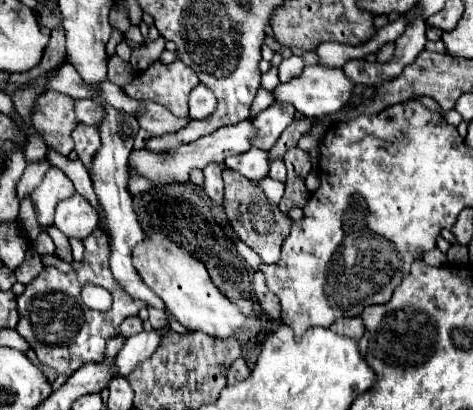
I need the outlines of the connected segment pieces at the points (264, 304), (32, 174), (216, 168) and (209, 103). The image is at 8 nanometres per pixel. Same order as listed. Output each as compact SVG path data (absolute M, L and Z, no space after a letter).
M256 270L256 274L254 274L252 288L254 288L254 296L256 296L260 308L262 308L270 318L278 318L278 316L280 316L280 302L278 302L278 298L276 298L272 292L268 292L268 288L266 288L266 284L264 284L264 274L258 272L258 270Z
M44 158L42 162L28 164L26 170L24 170L24 174L22 174L22 178L20 178L20 182L18 182L18 198L30 194L30 192L36 188L36 184L42 182L44 172L46 172L50 166L52 166L52 164L48 162L48 158Z
M210 164L204 168L204 192L216 206L224 206L224 182L220 164Z
M200 84L190 92L190 118L192 120L208 118L214 112L214 108L216 108L216 96L210 88Z

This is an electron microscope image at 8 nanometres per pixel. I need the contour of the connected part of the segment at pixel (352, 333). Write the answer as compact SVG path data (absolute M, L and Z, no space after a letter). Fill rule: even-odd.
M344 318L332 326L332 332L346 336L346 338L352 338L352 340L360 340L364 334L364 326L362 326L360 318Z

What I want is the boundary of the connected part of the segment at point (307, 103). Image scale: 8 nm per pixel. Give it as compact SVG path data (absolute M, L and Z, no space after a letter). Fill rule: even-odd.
M304 66L304 72L296 78L292 78L286 84L278 84L272 94L274 94L274 102L282 102L282 104L296 104L294 108L304 114L304 116L320 116L320 114L336 114L340 112L350 96L352 96L352 88L354 84L344 76L342 70L330 70L324 66Z

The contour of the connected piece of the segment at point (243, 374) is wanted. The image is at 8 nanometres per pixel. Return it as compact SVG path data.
M240 358L240 360L236 360L236 362L232 364L232 368L230 368L230 372L228 372L228 384L236 384L236 382L248 378L248 376L250 376L250 368L246 366L244 358Z

